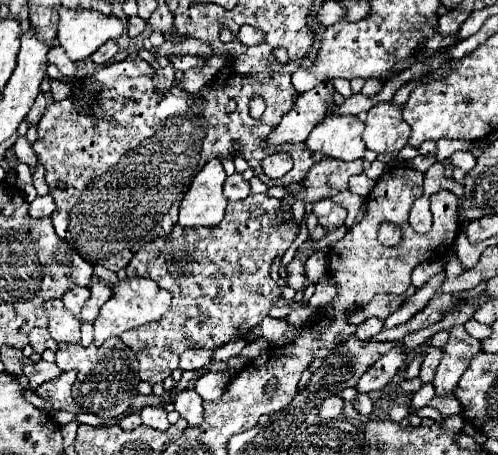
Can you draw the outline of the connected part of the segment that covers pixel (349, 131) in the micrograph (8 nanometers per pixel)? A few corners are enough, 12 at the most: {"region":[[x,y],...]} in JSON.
{"region":[[325,116],[307,148],[337,160],[363,158],[357,116]]}

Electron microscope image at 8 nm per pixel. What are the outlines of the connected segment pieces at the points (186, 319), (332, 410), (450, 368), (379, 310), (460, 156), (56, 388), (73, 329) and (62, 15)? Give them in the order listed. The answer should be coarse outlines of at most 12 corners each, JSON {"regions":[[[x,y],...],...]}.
{"regions":[[[283,200],[175,224],[127,276],[173,294],[123,332],[163,382],[189,348],[247,336],[281,300],[271,264],[297,240]],[[331,396],[319,408],[321,418],[339,418],[343,398]],[[455,326],[433,380],[435,394],[455,396],[481,340]],[[411,285],[401,296],[379,294],[349,320],[359,324],[365,318],[385,320],[402,302],[415,294]],[[455,152],[449,160],[463,172],[477,164],[471,152]],[[75,372],[41,384],[35,392],[55,410],[79,414],[71,396]],[[59,298],[45,302],[55,342],[77,344],[77,320]],[[59,10],[59,44],[73,62],[119,40],[117,16]]]}

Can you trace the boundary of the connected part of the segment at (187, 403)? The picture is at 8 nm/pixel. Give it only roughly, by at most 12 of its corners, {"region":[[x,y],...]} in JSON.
{"region":[[183,390],[173,406],[189,426],[203,422],[203,398]]}

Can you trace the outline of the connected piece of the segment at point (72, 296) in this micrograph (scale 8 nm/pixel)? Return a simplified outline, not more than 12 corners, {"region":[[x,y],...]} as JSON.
{"region":[[89,288],[65,292],[63,302],[75,316],[89,298]]}

